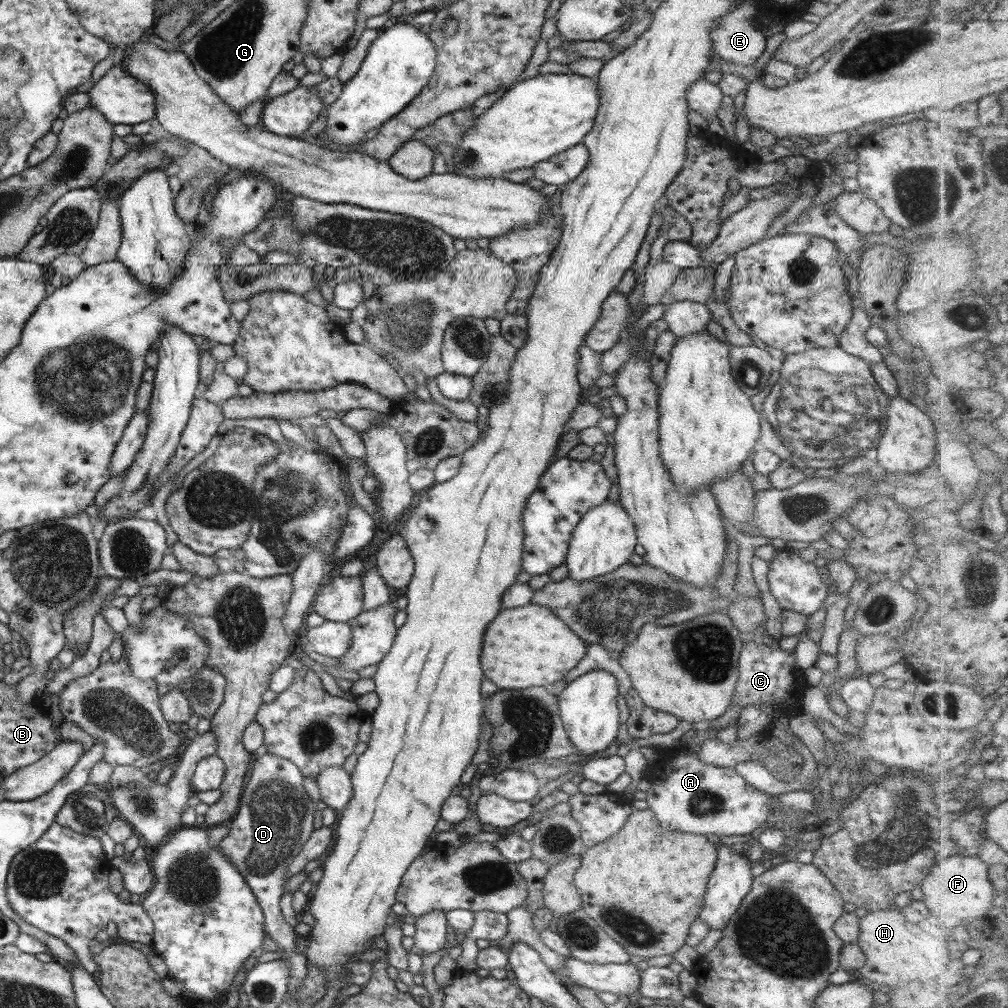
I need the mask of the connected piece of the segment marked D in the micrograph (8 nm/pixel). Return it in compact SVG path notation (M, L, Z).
M267 752L254 758L252 773L244 786L236 818L229 826L230 832L219 843L222 852L236 865L244 880L256 895L265 916L265 932L280 946L281 960L291 966L286 1001L295 1003L291 994L307 975L309 961L298 954L294 929L286 923L280 911L280 898L285 892L288 865L300 854L314 829L314 813L318 810L306 789L303 774L289 760L280 759Z

